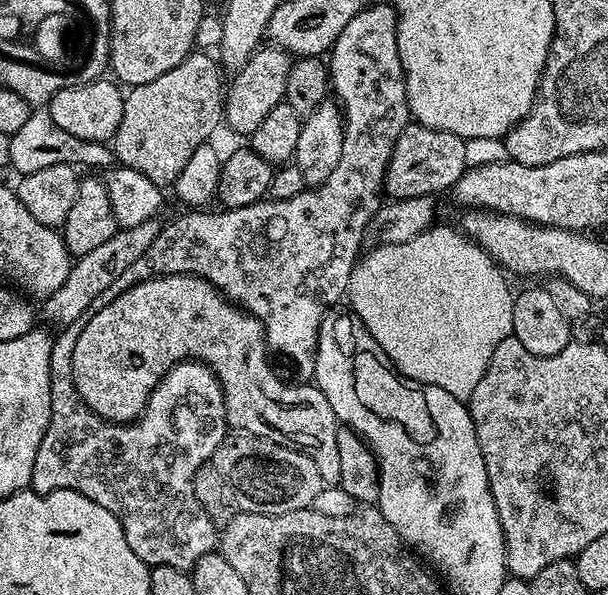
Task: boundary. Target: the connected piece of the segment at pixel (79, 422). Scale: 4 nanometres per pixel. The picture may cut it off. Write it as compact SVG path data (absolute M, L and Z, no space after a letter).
M82 322L66 324L60 330L63 332L54 336L51 344L51 416L45 437L41 441L41 449L37 449L30 490L39 495L48 495L54 491L76 491L89 497L89 501L97 501L101 509L109 509L109 513L117 517L123 527L125 541L129 541L129 549L133 549L133 553L137 553L137 557L141 557L141 561L148 567L173 565L173 569L190 572L197 561L201 561L201 557L212 554L217 547L216 525L205 513L205 509L197 505L193 480L197 469L210 462L213 452L225 440L221 435L221 419L215 413L193 413L191 419L181 419L173 425L149 425L149 429L145 431L129 433L119 431L119 424L108 423L100 415L90 411L73 385L73 348L77 345L77 337L82 328Z

